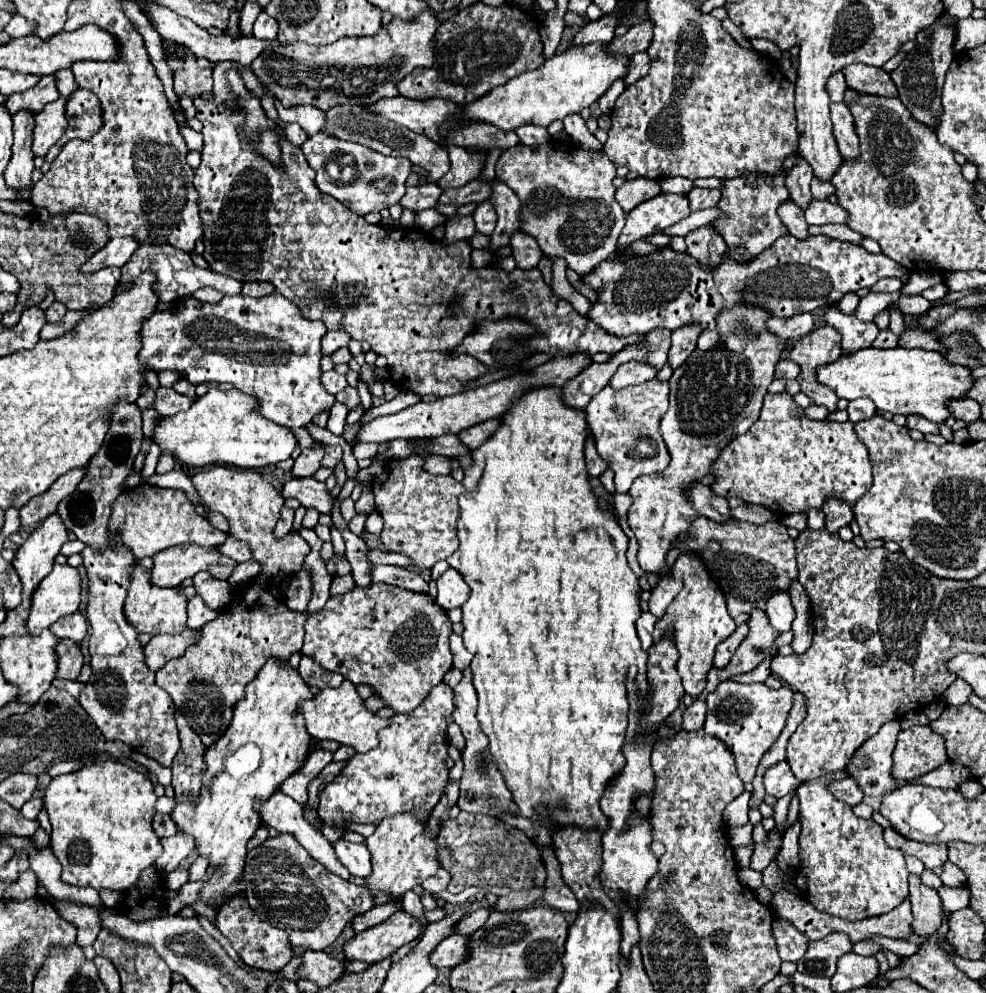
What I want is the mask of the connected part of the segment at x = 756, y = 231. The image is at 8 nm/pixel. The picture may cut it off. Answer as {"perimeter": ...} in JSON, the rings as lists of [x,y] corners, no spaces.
{"perimeter":[[[744,173],[742,177],[724,181],[722,199],[718,207],[726,213],[726,219],[716,219],[712,225],[722,233],[730,255],[738,261],[756,257],[760,251],[770,247],[778,237],[786,235],[788,229],[778,219],[778,205],[788,199],[788,189],[784,185],[784,175],[762,175],[762,173]]]}

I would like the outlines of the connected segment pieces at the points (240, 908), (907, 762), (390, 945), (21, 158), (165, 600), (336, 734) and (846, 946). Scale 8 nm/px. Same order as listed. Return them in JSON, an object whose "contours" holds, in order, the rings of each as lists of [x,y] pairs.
{"contours":[[[[242,895],[230,899],[218,913],[218,923],[216,927],[220,929],[220,933],[232,943],[232,947],[236,949],[236,953],[242,957],[242,961],[250,967],[258,967],[258,969],[266,969],[266,971],[278,971],[282,969],[290,957],[292,957],[292,947],[288,941],[288,935],[282,929],[276,929],[264,921],[258,919],[258,915],[250,909],[250,905],[246,903],[246,899]]],[[[930,727],[900,731],[894,749],[894,777],[914,779],[948,761],[944,741]]],[[[398,911],[384,923],[356,933],[350,941],[344,943],[342,951],[348,961],[376,963],[390,957],[396,949],[410,943],[420,933],[422,927],[418,919],[414,919],[406,911]]],[[[14,113],[14,147],[12,159],[4,171],[6,185],[14,191],[32,187],[34,153],[32,153],[32,133],[34,133],[34,113]]],[[[138,565],[132,567],[132,583],[128,589],[128,597],[124,603],[124,615],[128,619],[128,623],[138,631],[138,633],[150,633],[150,635],[160,635],[160,633],[168,633],[168,635],[178,635],[182,631],[186,631],[186,597],[182,593],[178,593],[176,589],[162,589],[162,587],[154,587],[148,579],[148,571],[140,569]]],[[[342,681],[336,689],[322,689],[312,699],[304,701],[298,709],[298,715],[304,717],[306,729],[314,739],[330,739],[338,741],[340,745],[348,745],[356,749],[356,753],[366,753],[378,745],[378,731],[386,727],[388,719],[378,719],[374,711],[368,711],[362,703],[362,699],[356,693],[356,687],[352,681]]],[[[830,933],[826,939],[808,941],[808,951],[798,963],[798,971],[808,973],[812,969],[814,977],[832,977],[836,959],[848,951],[852,951],[852,941],[846,933]]]]}

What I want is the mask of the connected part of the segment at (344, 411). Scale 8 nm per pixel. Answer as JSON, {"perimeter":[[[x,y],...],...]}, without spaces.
{"perimeter":[[[340,401],[334,403],[334,409],[330,409],[330,417],[328,417],[328,425],[326,429],[334,435],[342,435],[342,429],[344,429],[344,423],[346,423],[346,417],[348,417],[348,407]]]}

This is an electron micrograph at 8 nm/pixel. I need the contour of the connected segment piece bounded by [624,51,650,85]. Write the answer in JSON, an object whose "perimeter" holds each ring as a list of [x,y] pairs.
{"perimeter":[[[644,51],[644,53],[636,53],[636,55],[632,57],[632,65],[630,65],[628,75],[624,77],[624,83],[626,83],[626,85],[632,85],[632,83],[636,83],[638,79],[642,79],[642,77],[648,73],[648,63],[650,63],[650,59],[648,59],[648,53],[646,53],[646,51]]]}

